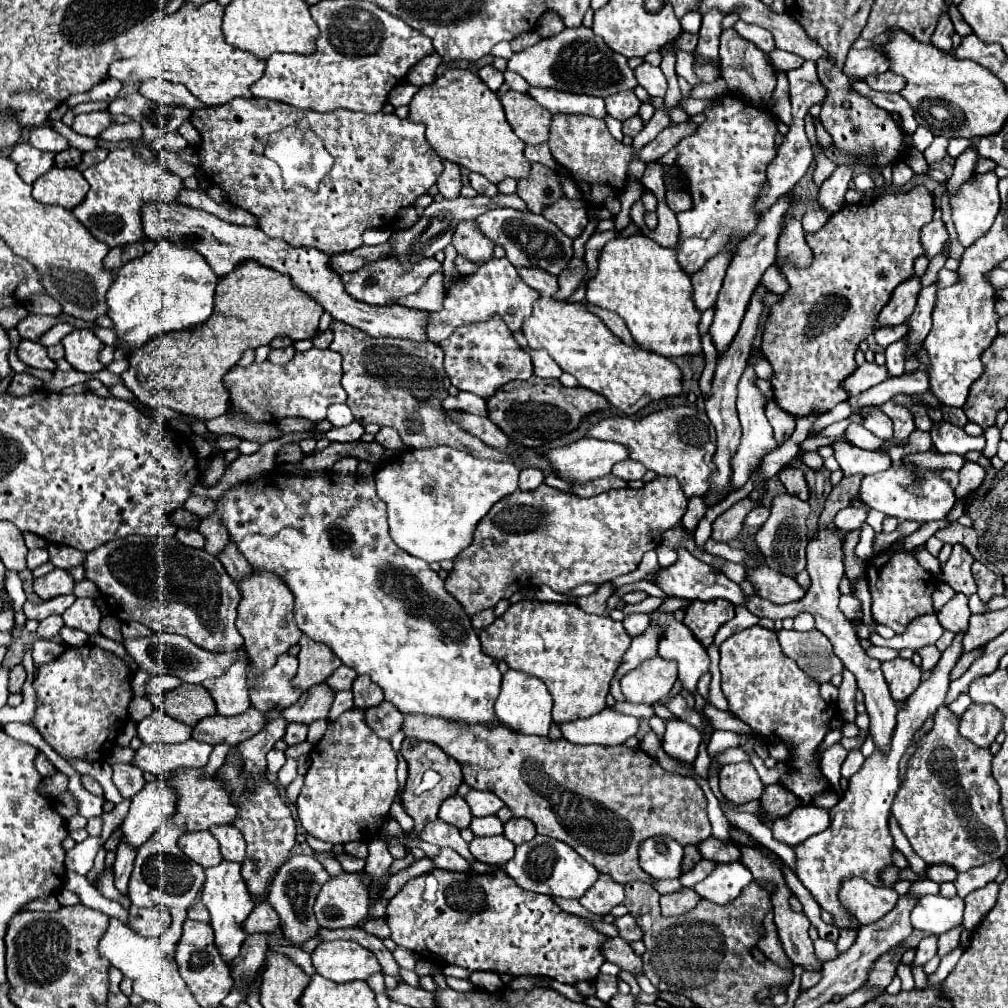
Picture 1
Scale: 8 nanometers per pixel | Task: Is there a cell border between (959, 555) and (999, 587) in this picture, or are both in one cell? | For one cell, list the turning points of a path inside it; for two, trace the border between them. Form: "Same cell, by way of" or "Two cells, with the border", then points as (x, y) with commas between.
Two cells, with the border (976, 561), (972, 565), (972, 575), (975, 579), (975, 584), (977, 585), (977, 593)

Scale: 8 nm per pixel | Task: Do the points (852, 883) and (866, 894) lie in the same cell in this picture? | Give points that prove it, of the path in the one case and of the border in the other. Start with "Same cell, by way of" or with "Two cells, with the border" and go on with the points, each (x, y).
Same cell, by way of (858, 889)

